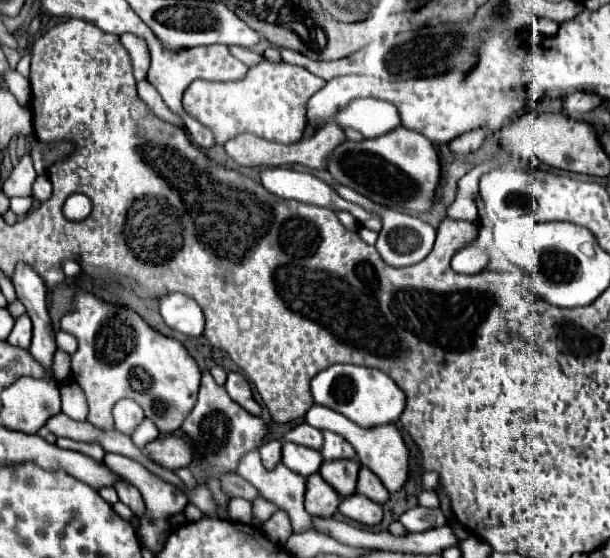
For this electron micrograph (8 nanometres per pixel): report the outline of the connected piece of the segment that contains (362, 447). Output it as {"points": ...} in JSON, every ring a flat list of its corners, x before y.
{"points":[[311,406,311,410,305,414,305,422,313,428,319,428,319,430,329,430,329,432,335,432,339,436,343,436,357,452,357,458,359,458,359,464,369,468,381,482,383,486,389,490,389,492,397,492,405,480,407,480,407,472,409,472,409,450,397,430,397,426,393,424,385,424,385,426,379,426,379,428,359,428,357,424,353,424,351,420,347,420,345,416,341,416,339,412,331,412,329,408,323,408,323,406]]}

